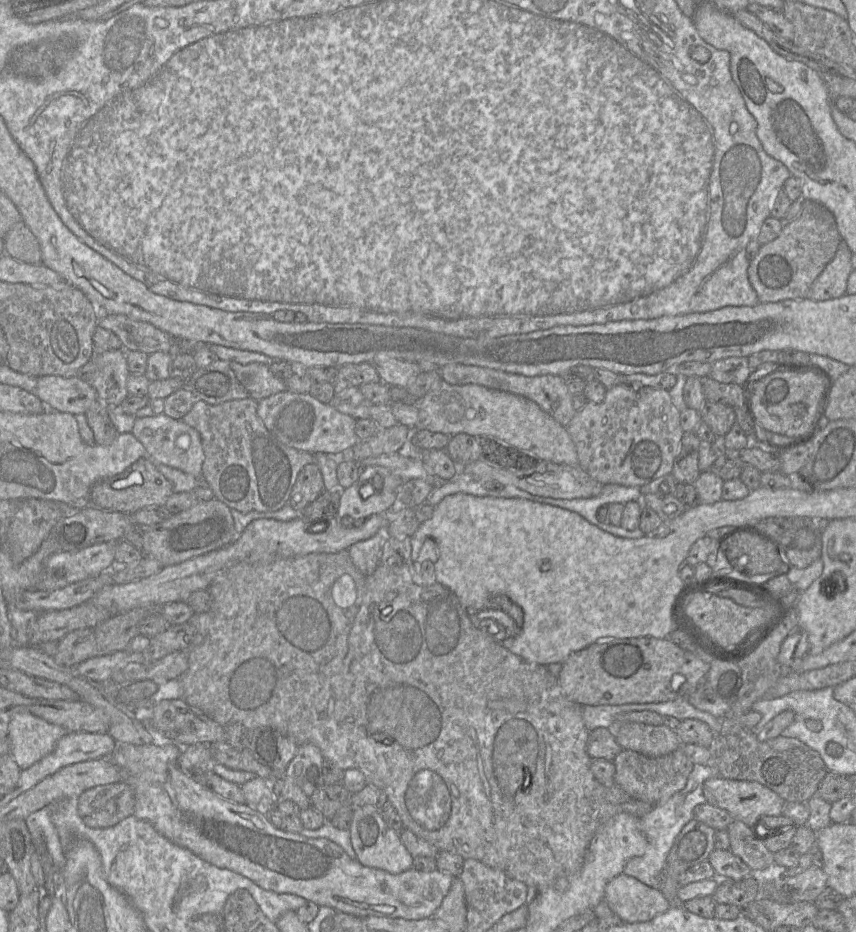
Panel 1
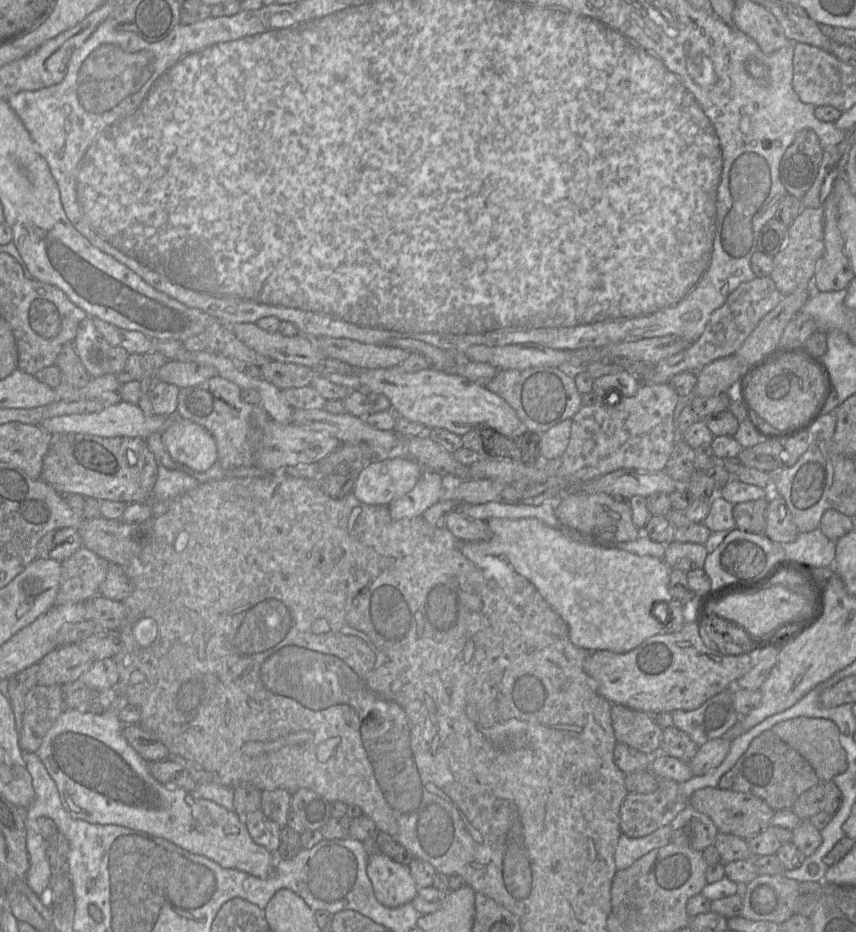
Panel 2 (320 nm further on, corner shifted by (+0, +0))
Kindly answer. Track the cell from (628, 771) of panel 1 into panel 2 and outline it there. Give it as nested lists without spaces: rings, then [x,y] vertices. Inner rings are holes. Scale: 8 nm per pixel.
[[[658,778],[658,788],[652,793],[628,792],[620,807],[621,832],[630,838],[647,836],[670,825],[678,813],[688,806],[680,783]]]

